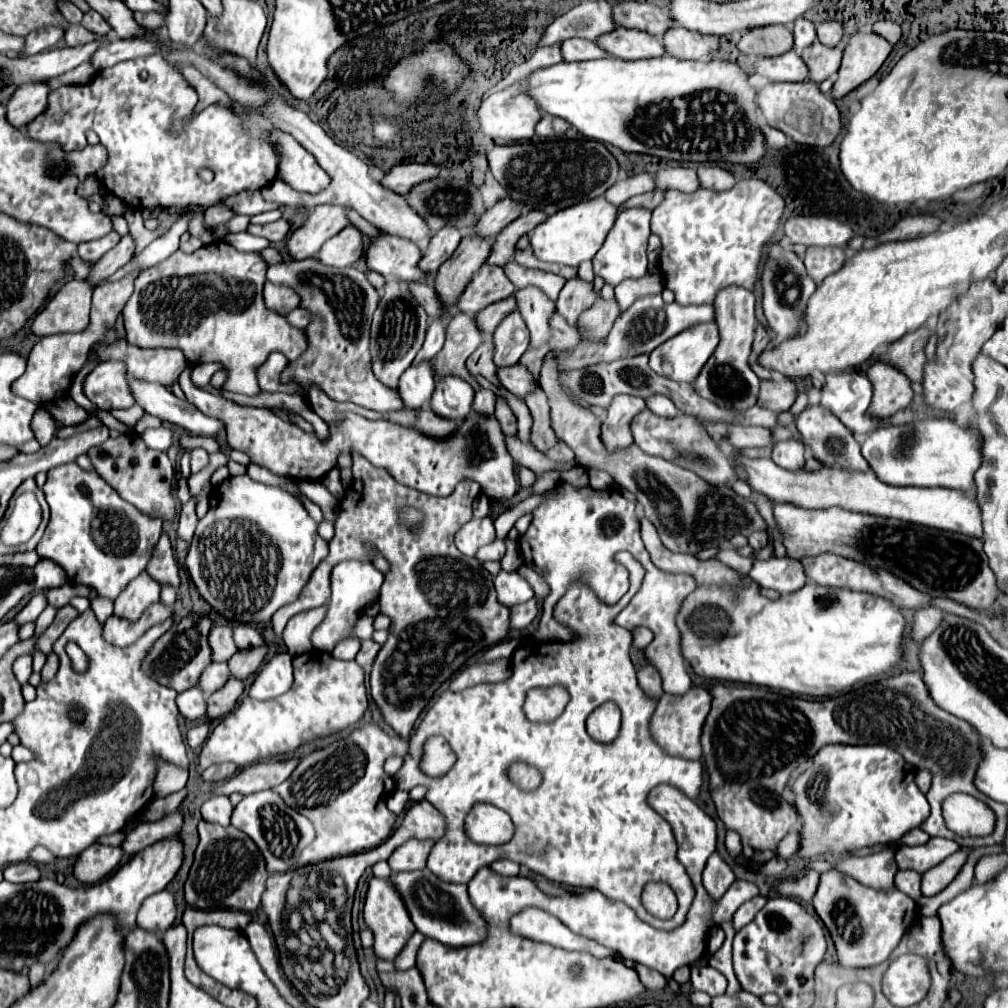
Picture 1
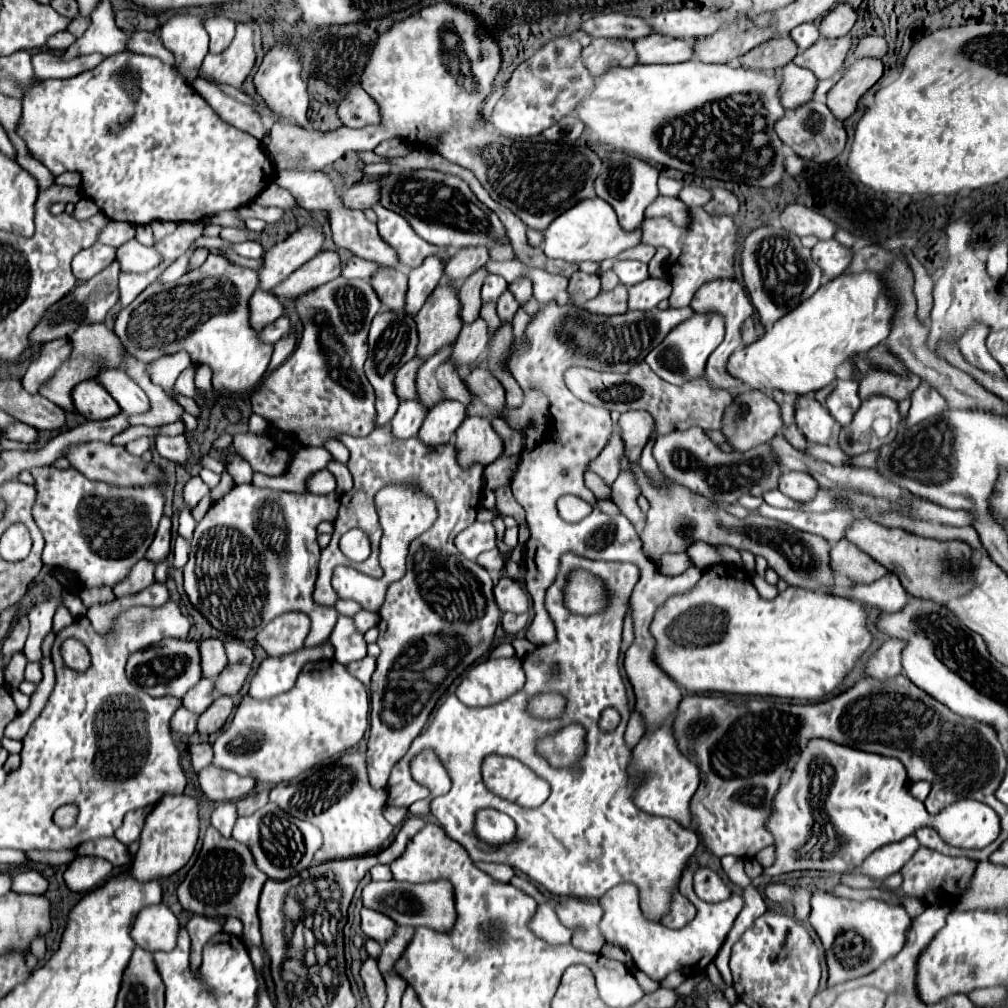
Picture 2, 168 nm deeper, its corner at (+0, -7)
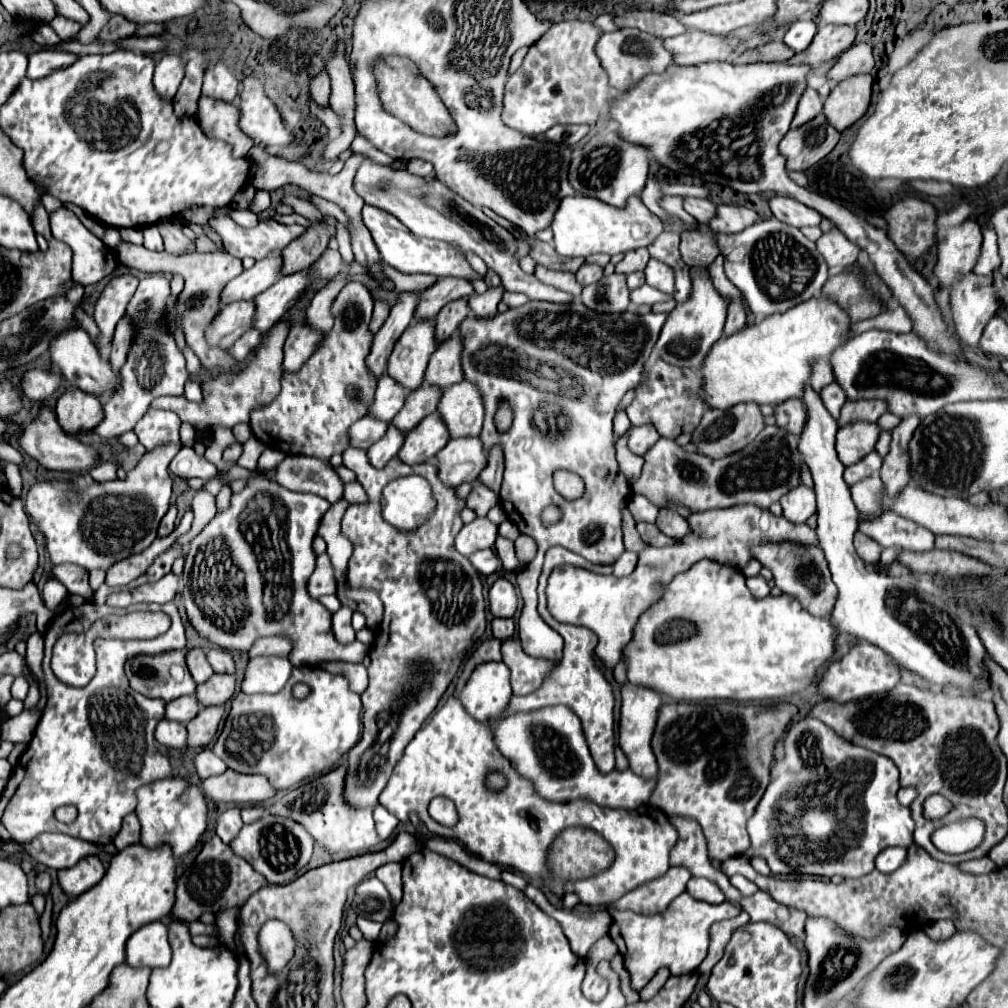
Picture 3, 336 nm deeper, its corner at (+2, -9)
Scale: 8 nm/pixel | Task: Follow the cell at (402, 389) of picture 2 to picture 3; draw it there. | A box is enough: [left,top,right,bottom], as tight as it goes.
[367,373,407,421]

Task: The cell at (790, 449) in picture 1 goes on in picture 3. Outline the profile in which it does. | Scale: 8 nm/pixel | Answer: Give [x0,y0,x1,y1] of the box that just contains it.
[781,485,815,523]

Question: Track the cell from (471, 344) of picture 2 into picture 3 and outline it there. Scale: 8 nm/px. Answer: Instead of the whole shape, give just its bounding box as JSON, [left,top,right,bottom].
[425,335,463,389]

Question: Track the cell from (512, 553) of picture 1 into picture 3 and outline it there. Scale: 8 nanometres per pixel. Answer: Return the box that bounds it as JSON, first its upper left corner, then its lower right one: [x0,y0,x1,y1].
[465,483,499,517]

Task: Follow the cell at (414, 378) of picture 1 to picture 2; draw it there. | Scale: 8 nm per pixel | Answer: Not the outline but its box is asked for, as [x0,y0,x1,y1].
[391,397,427,439]

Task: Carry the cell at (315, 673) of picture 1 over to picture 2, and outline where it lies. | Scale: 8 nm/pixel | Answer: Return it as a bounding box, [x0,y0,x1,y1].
[213,659,369,783]

